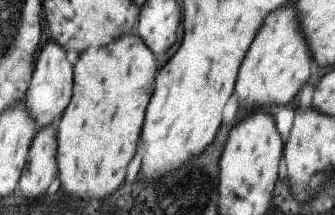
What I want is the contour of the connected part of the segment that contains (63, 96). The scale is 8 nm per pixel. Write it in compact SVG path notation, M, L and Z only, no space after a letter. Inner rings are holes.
M53 40L44 42L44 45L36 52L31 78L24 94L24 104L27 113L35 122L35 132L38 127L51 123L54 117L60 118L72 94L72 79L73 66L66 59L64 47Z

